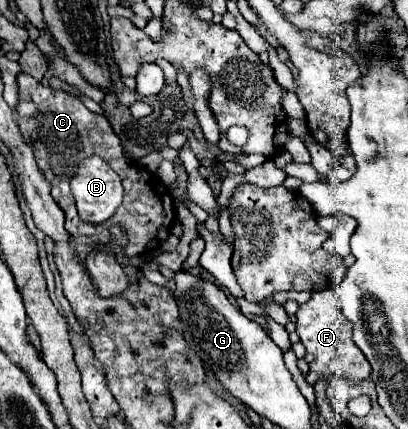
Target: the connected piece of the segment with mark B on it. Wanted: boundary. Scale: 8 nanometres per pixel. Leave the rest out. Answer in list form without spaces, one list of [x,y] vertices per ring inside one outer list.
[[[97,154],[79,164],[71,180],[71,192],[83,222],[101,224],[109,220],[123,202],[123,186],[111,166]]]

